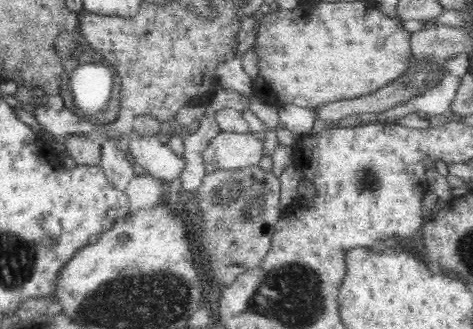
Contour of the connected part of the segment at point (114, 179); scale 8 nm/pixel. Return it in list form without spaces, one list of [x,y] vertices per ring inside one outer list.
[[[107,138],[102,144],[100,165],[104,169],[105,177],[116,190],[126,190],[133,179],[134,169],[126,159],[126,148],[122,141]]]

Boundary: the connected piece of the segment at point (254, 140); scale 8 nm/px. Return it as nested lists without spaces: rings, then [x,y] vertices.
[[[221,132],[202,152],[205,172],[256,166],[264,156],[262,148],[263,142],[252,132]]]

